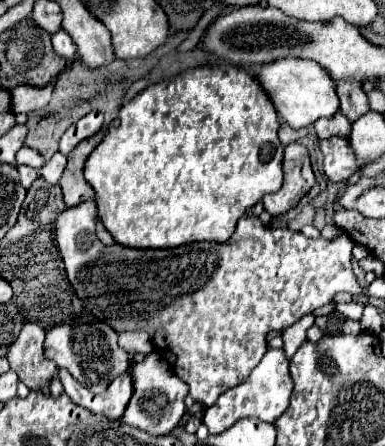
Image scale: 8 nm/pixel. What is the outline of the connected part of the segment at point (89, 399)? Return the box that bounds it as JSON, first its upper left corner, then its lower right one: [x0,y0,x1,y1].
[59,370,133,420]

